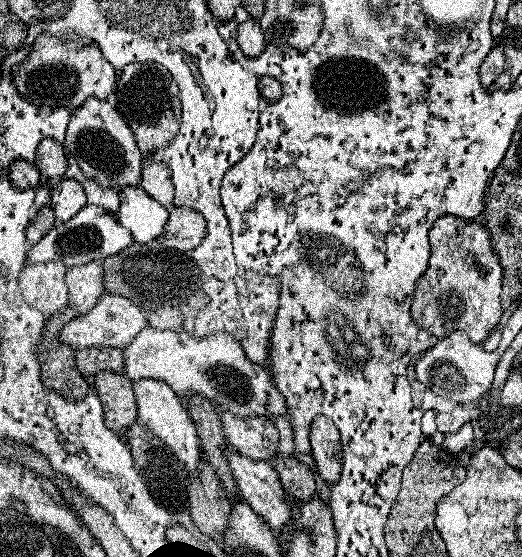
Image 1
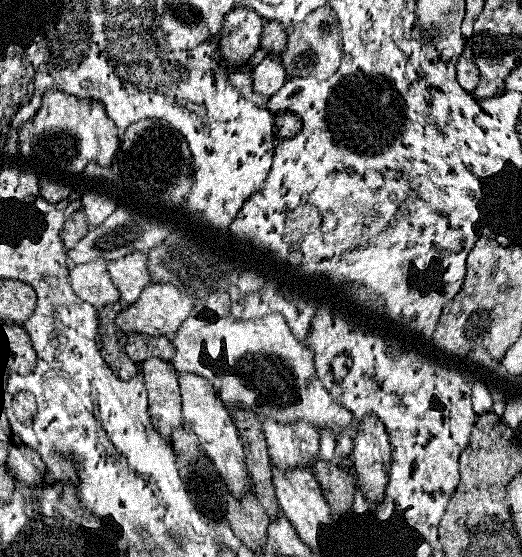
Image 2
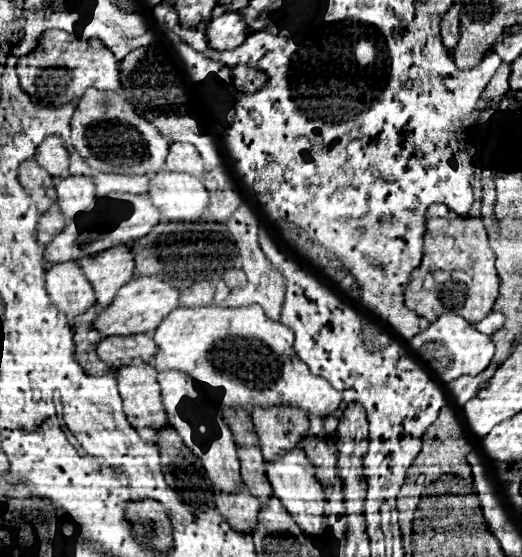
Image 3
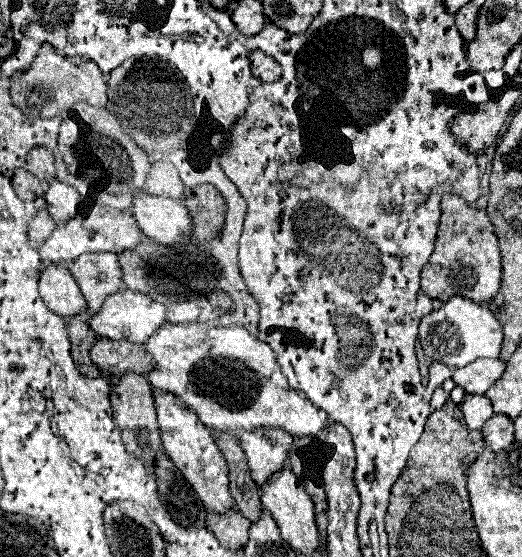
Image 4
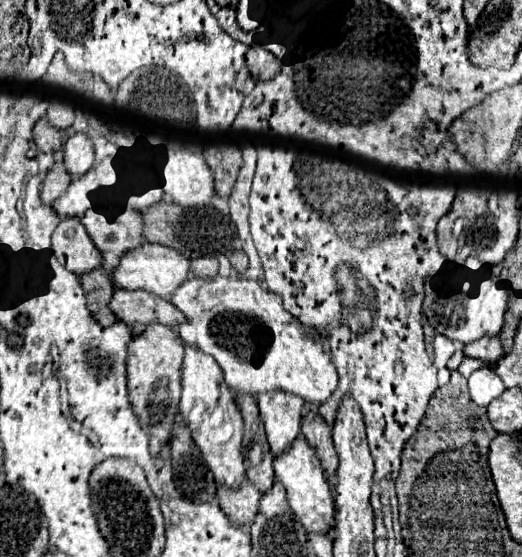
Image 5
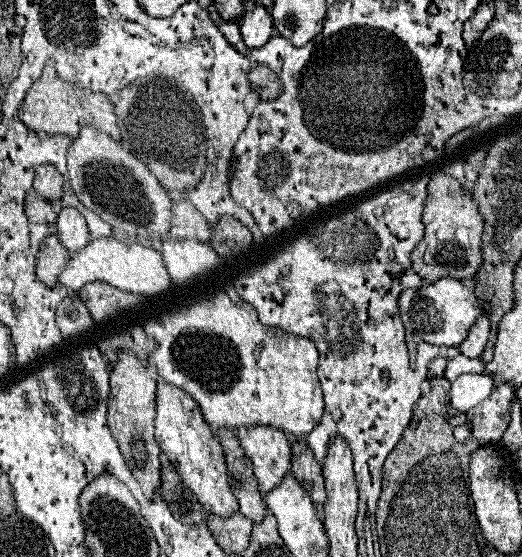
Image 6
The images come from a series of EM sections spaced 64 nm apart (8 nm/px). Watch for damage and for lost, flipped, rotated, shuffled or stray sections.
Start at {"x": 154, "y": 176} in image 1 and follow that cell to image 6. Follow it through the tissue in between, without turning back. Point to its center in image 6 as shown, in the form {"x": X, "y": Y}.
{"x": 187, "y": 222}

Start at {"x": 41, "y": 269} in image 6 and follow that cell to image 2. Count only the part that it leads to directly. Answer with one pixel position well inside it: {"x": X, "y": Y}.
{"x": 76, "y": 227}

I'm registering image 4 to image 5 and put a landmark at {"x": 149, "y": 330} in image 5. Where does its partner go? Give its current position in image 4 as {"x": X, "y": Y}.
{"x": 130, "y": 382}

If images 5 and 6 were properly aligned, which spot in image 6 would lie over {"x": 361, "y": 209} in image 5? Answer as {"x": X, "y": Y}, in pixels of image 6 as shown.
{"x": 345, "y": 235}

